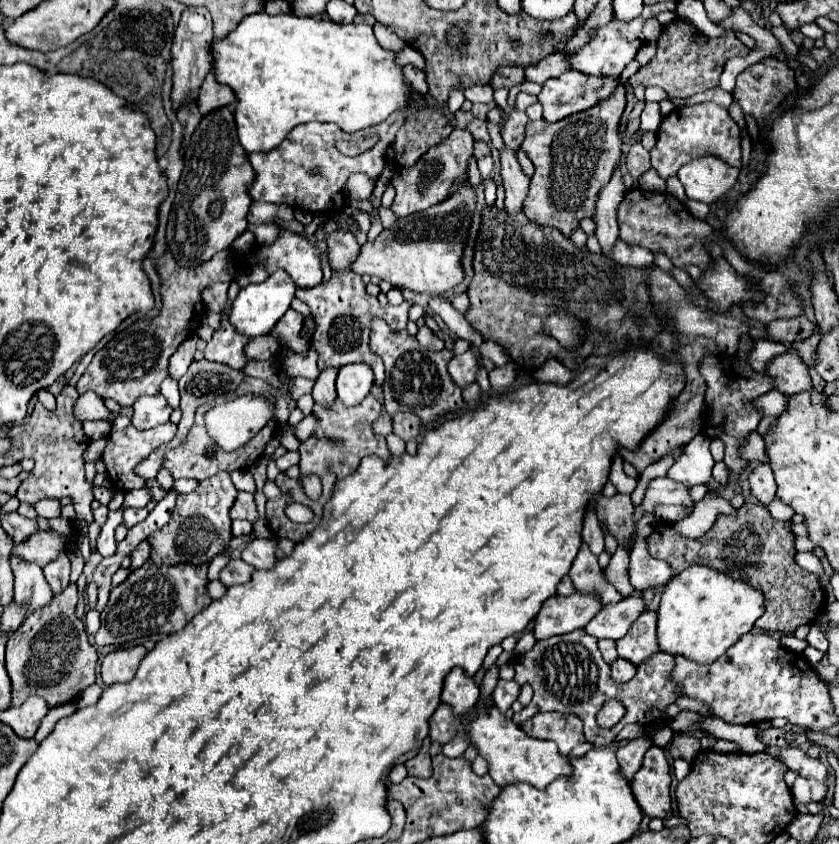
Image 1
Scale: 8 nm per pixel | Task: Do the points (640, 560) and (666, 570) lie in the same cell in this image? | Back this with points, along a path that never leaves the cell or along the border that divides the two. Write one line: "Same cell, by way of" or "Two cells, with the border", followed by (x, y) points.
Same cell, by way of (652, 572)

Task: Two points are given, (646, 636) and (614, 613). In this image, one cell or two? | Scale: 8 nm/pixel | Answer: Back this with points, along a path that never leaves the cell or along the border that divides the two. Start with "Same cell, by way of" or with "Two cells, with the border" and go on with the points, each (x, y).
Two cells, with the border (615, 641), (625, 636), (625, 634), (629, 631), (630, 625), (641, 615), (641, 612), (644, 612), (646, 609)

